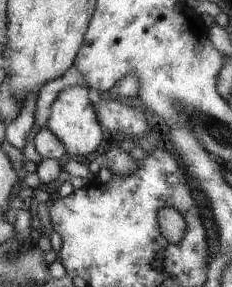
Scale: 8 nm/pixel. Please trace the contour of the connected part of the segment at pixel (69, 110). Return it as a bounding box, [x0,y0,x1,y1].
[47,85,104,156]

